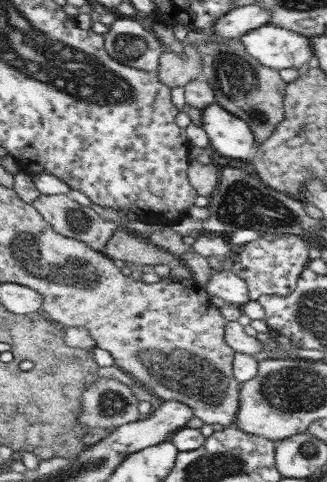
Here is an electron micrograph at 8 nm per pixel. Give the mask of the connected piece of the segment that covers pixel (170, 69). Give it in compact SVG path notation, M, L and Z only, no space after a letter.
M166 50L162 55L157 75L169 88L184 87L192 80L202 77L193 62L189 62L183 54L180 55Z

